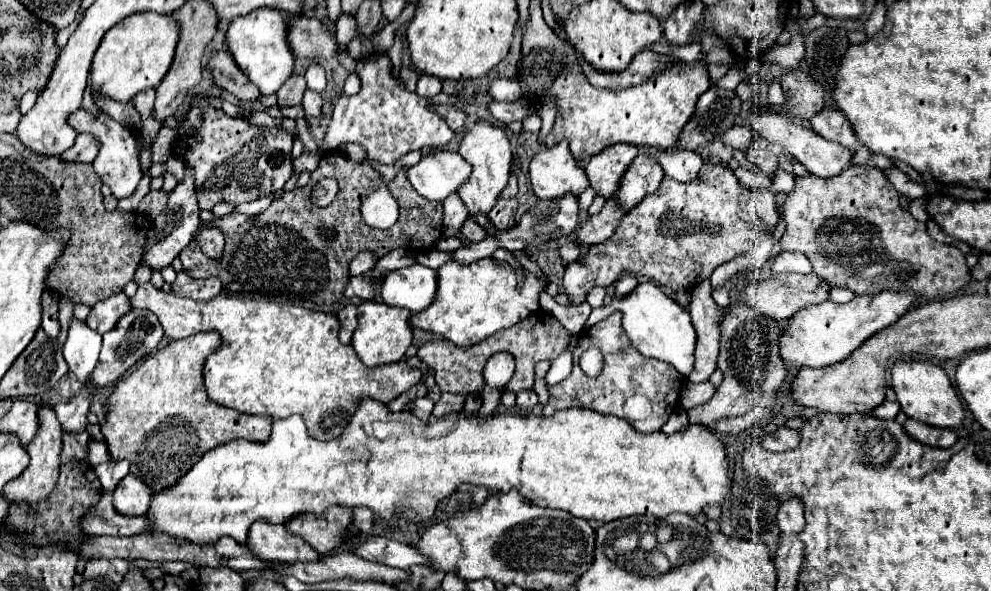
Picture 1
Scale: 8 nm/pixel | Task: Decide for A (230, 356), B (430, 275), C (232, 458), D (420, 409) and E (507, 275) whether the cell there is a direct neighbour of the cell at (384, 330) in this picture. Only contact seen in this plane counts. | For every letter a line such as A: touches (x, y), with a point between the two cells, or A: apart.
A: touches (366, 365)
B: touches (395, 306)
C: apart
D: apart
E: touches (408, 323)

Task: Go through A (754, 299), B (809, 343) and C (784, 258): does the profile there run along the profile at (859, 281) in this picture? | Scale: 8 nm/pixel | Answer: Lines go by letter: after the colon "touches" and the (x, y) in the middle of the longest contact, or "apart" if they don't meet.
A: touches (822, 278)
B: touches (893, 290)
C: touches (804, 255)

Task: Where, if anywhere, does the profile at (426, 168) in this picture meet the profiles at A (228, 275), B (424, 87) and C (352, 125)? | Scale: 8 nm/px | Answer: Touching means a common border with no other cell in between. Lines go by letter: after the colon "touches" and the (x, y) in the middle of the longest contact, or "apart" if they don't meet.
A: touches (418, 192)
B: apart
C: touches (434, 150)

